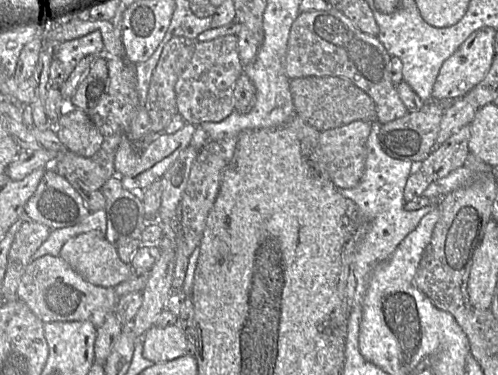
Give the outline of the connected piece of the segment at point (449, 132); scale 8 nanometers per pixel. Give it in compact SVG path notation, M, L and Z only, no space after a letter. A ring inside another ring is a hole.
M466 98L455 99L447 105L441 120L435 147L442 145L463 126L471 124L477 110Z

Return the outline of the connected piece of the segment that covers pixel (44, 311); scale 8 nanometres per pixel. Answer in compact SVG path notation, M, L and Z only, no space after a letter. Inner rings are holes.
M44 255L31 261L26 267L20 279L18 289L17 289L17 297L21 301L23 301L43 323L60 322L60 321L88 321L92 325L94 325L96 328L99 328L104 323L107 316L110 313L114 312L117 299L118 299L114 288L101 287L101 286L97 286L97 285L89 283L88 281L83 279L78 273L76 273L59 255L58 256Z

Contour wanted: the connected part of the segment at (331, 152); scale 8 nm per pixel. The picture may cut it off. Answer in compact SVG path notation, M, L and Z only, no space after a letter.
M354 121L320 133L319 148L321 159L330 179L337 188L351 189L360 183L365 170L367 140L371 128L372 122Z

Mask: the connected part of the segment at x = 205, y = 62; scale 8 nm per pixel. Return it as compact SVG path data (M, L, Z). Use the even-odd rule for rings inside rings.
M236 35L196 42L192 57L175 84L177 110L186 123L199 126L206 122L220 122L235 111L233 90L243 73L237 42Z

